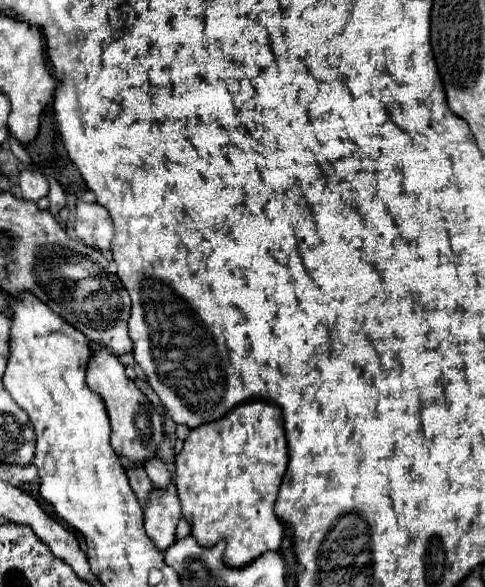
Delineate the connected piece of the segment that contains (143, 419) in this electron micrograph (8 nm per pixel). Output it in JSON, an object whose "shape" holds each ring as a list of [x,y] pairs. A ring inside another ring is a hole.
{"shape":[[[98,349],[92,351],[90,359],[88,359],[88,367],[86,367],[86,381],[88,387],[92,391],[96,391],[108,411],[108,419],[110,419],[110,427],[112,427],[112,435],[110,435],[110,445],[114,447],[114,451],[128,459],[132,459],[134,463],[144,463],[148,457],[152,457],[162,439],[162,421],[160,415],[154,411],[154,407],[150,405],[150,401],[146,399],[146,395],[134,385],[134,381],[130,381],[124,373],[124,365],[118,361],[118,357],[108,351],[108,349]],[[122,447],[122,451],[120,451]]]}

